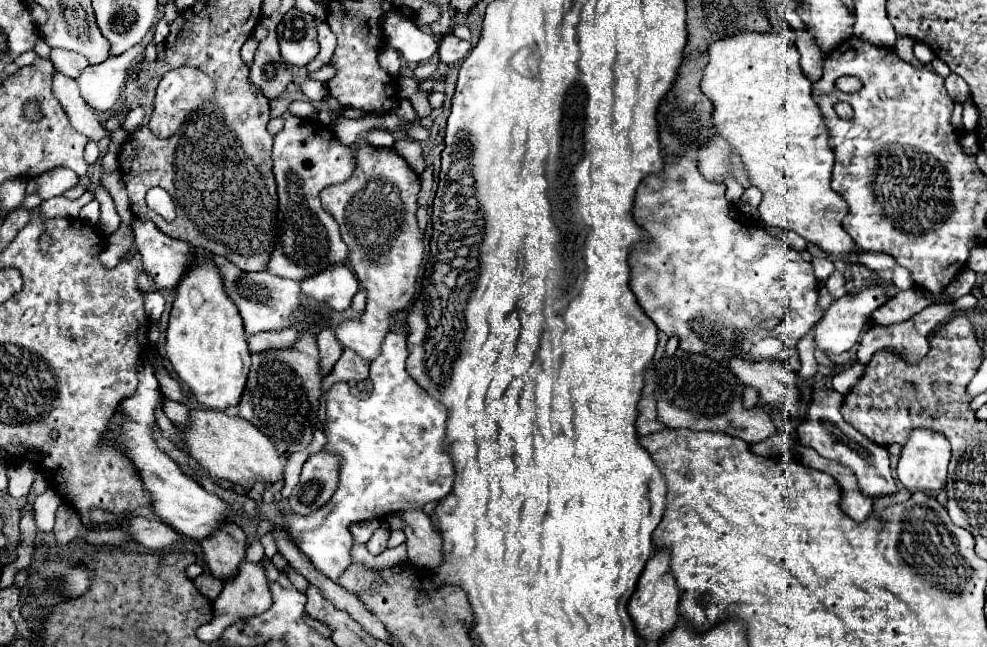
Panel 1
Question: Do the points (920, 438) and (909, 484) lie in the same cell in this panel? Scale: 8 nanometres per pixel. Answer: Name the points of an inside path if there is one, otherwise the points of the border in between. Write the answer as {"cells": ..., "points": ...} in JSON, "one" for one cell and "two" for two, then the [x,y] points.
{"cells":"one","points":[[912,448],[907,482]]}

